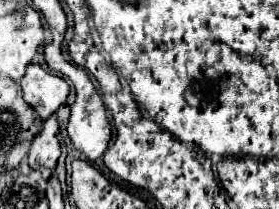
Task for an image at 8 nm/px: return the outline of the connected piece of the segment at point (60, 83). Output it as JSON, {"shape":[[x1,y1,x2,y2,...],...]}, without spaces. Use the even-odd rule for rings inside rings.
{"shape":[[37,62,27,66,19,84,23,88,23,98,37,110,41,120,55,114,69,94,69,84,61,76,43,70]]}

